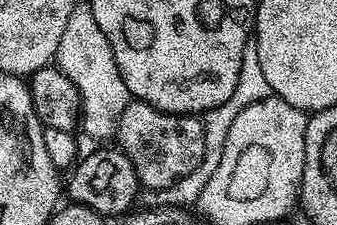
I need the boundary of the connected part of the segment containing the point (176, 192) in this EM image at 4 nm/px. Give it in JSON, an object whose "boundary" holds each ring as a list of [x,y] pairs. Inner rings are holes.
{"boundary":[[[253,41],[246,43],[244,45],[244,61],[240,61],[240,77],[236,80],[236,89],[232,89],[232,97],[228,97],[228,101],[224,101],[224,105],[216,105],[212,110],[205,112],[201,116],[202,124],[206,130],[204,133],[204,145],[206,148],[204,149],[204,157],[200,161],[200,165],[196,165],[196,169],[192,169],[192,173],[188,173],[188,177],[180,177],[180,181],[176,181],[171,187],[165,187],[163,191],[153,192],[153,206],[186,209],[191,205],[197,204],[204,185],[214,181],[214,174],[220,165],[220,153],[224,153],[224,141],[228,137],[228,129],[232,129],[232,121],[236,121],[236,117],[241,111],[248,109],[248,105],[252,105],[256,101],[269,99],[271,95],[268,77],[264,77],[264,69],[260,69],[258,46]]]}

